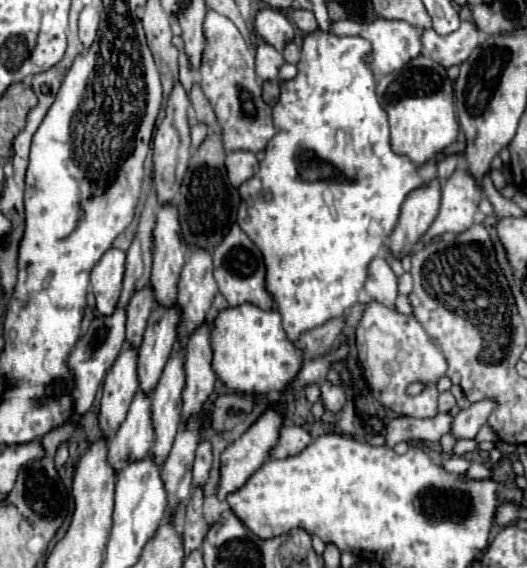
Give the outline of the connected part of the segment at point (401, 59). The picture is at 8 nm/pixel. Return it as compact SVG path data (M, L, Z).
M377 18L371 24L365 22L355 22L355 20L337 20L331 24L331 34L335 36L361 36L365 40L371 42L371 52L365 56L367 64L371 66L375 76L385 76L391 74L399 68L403 68L403 64L407 64L407 60L413 60L415 56L421 54L421 38L419 38L419 30L413 28L411 24L403 22L403 20L385 20L385 18Z

